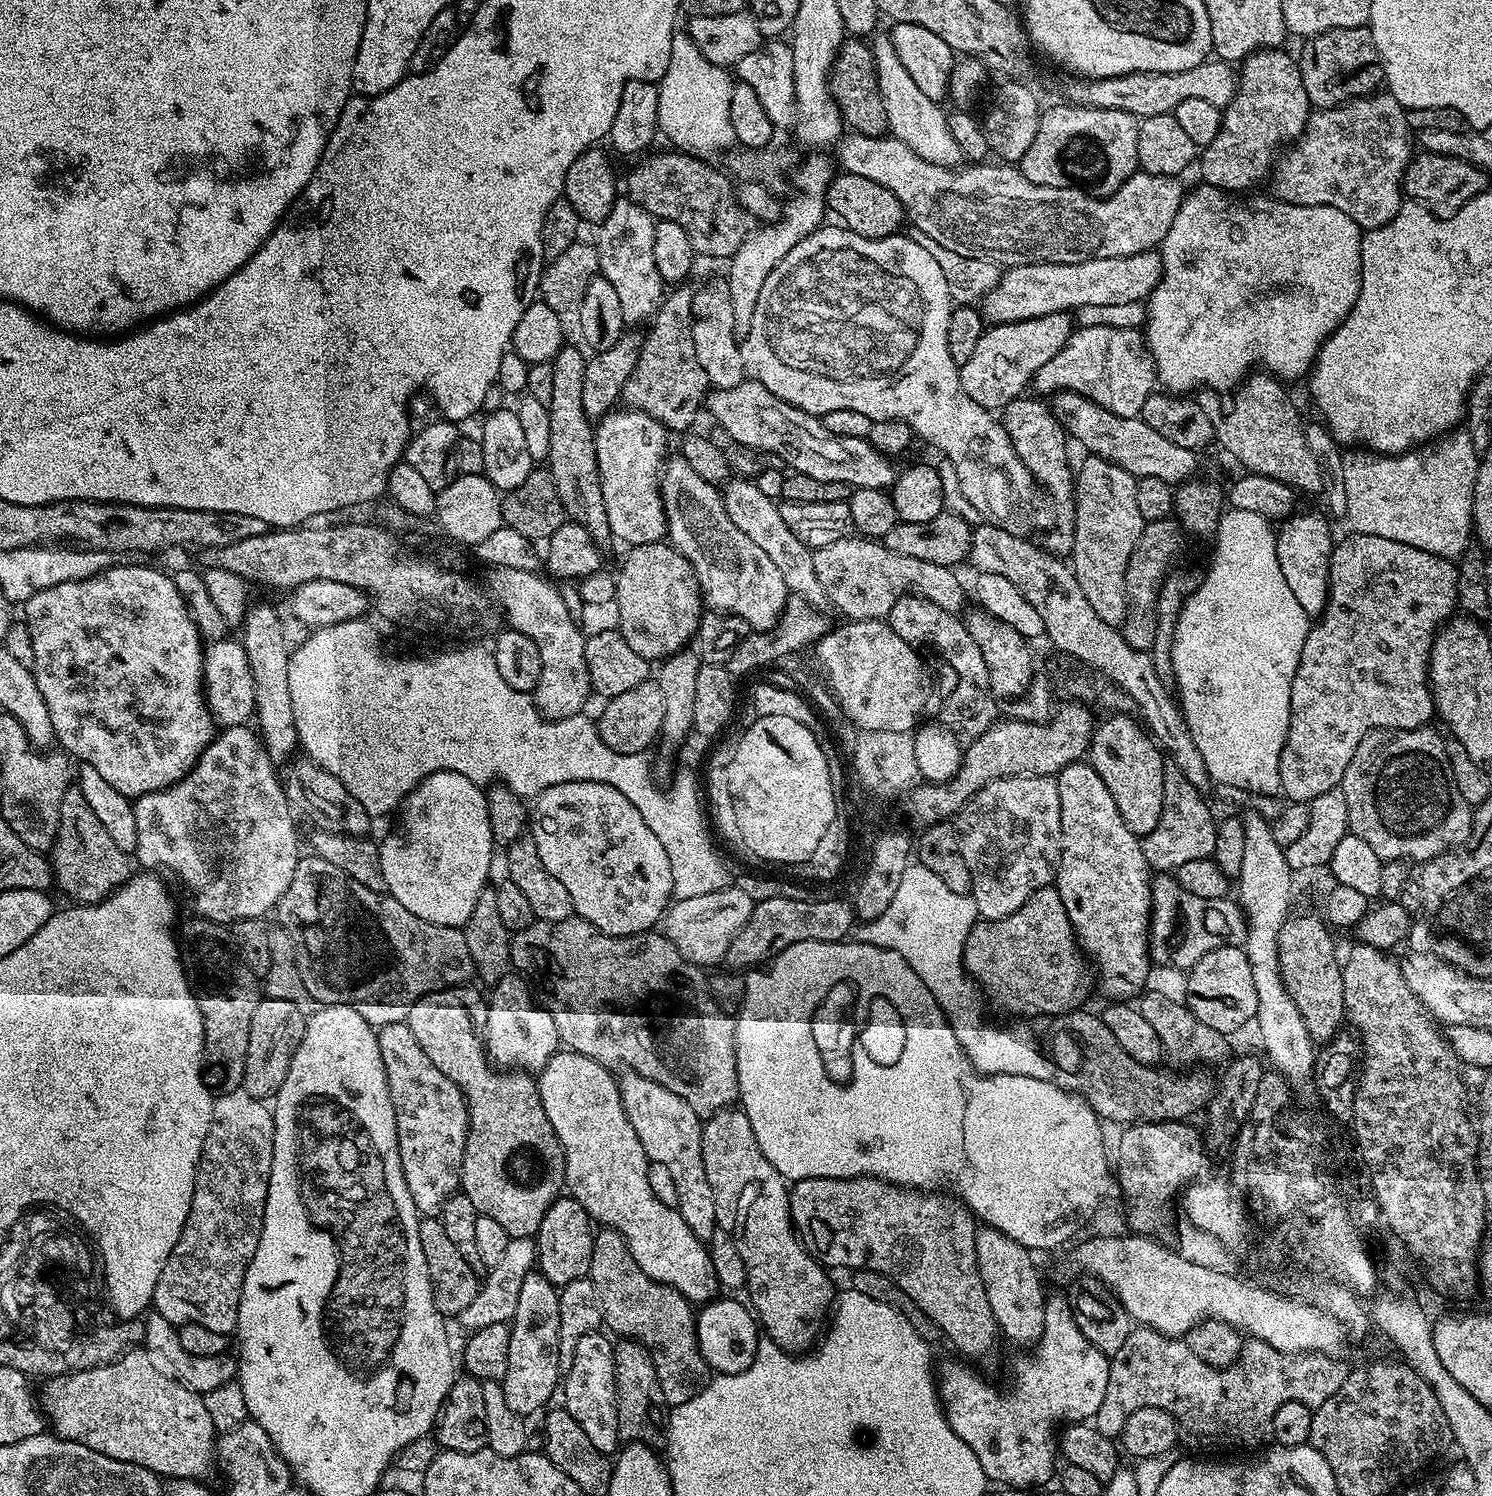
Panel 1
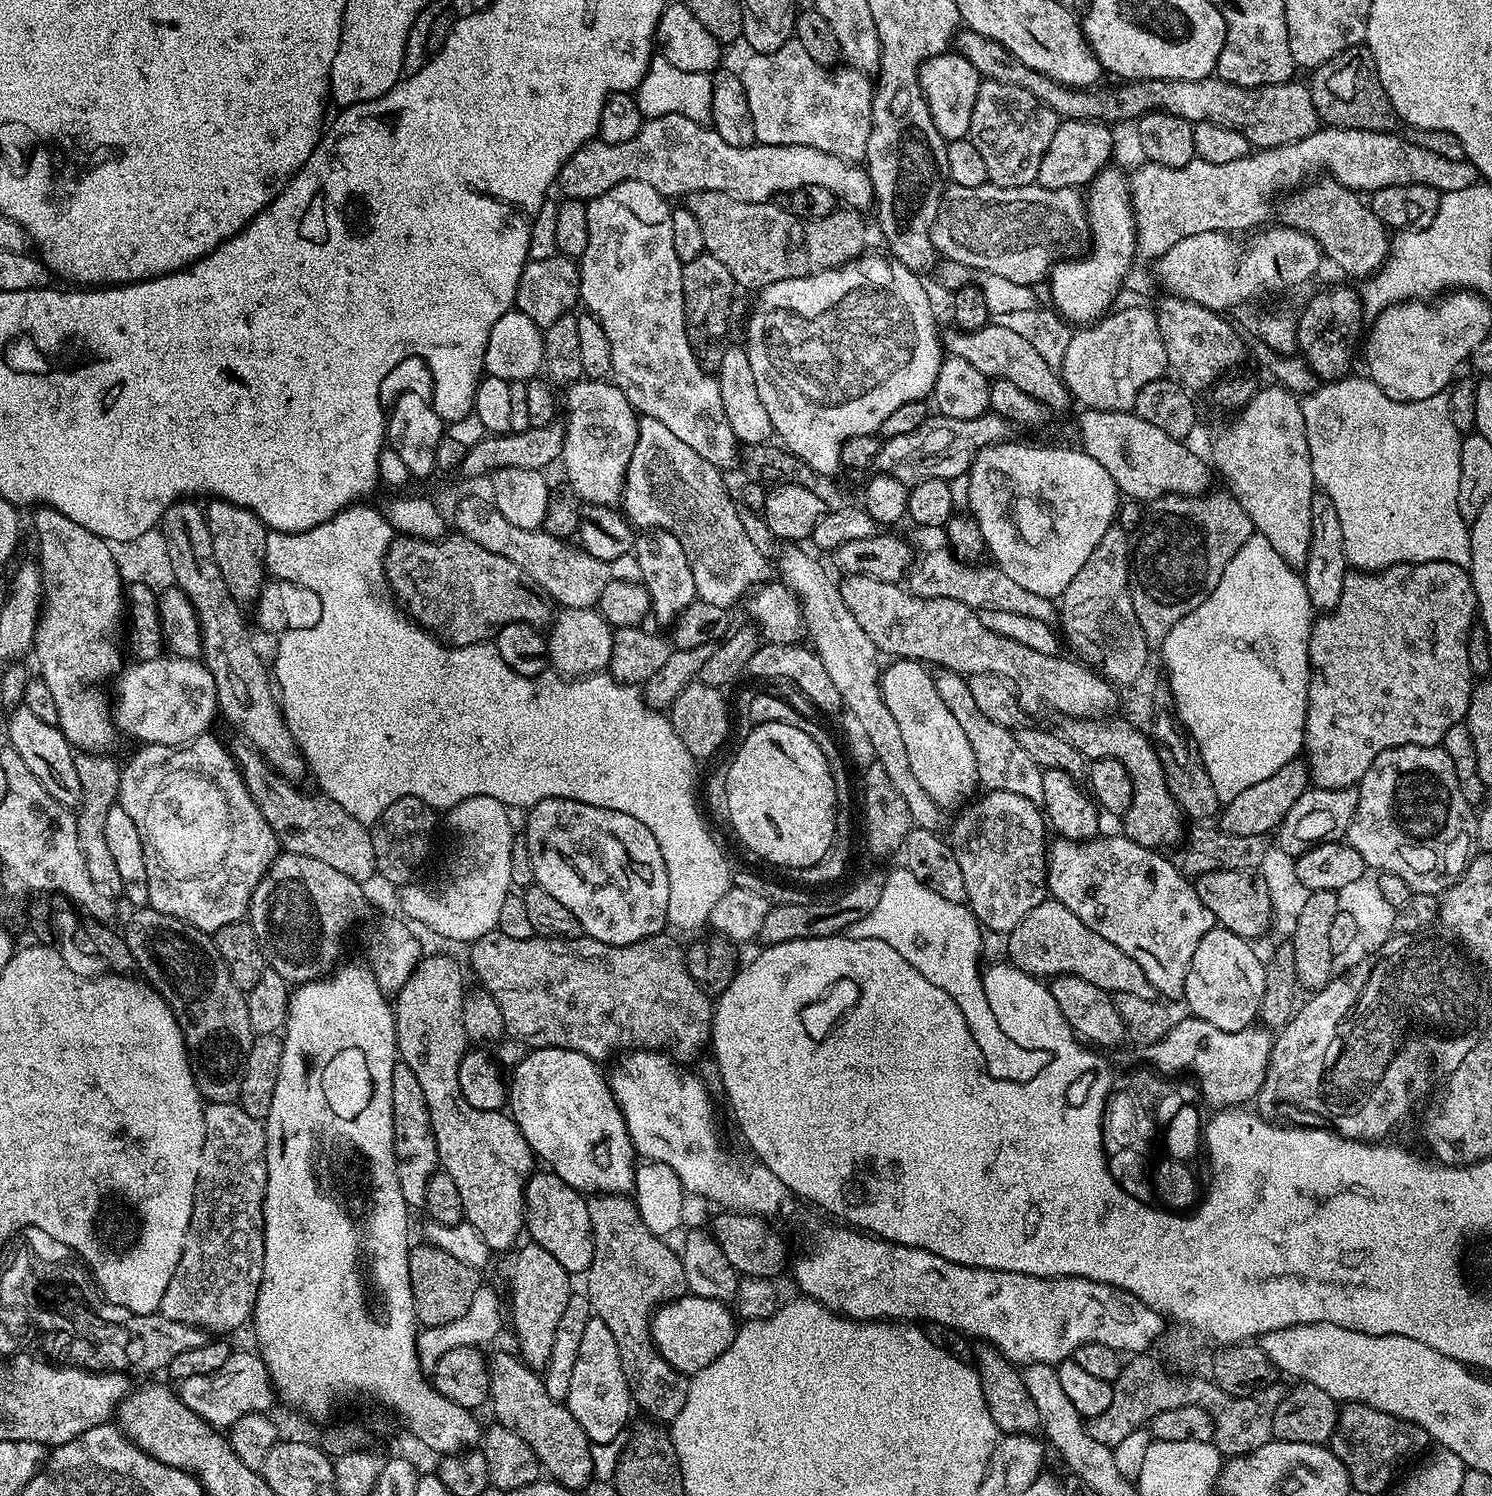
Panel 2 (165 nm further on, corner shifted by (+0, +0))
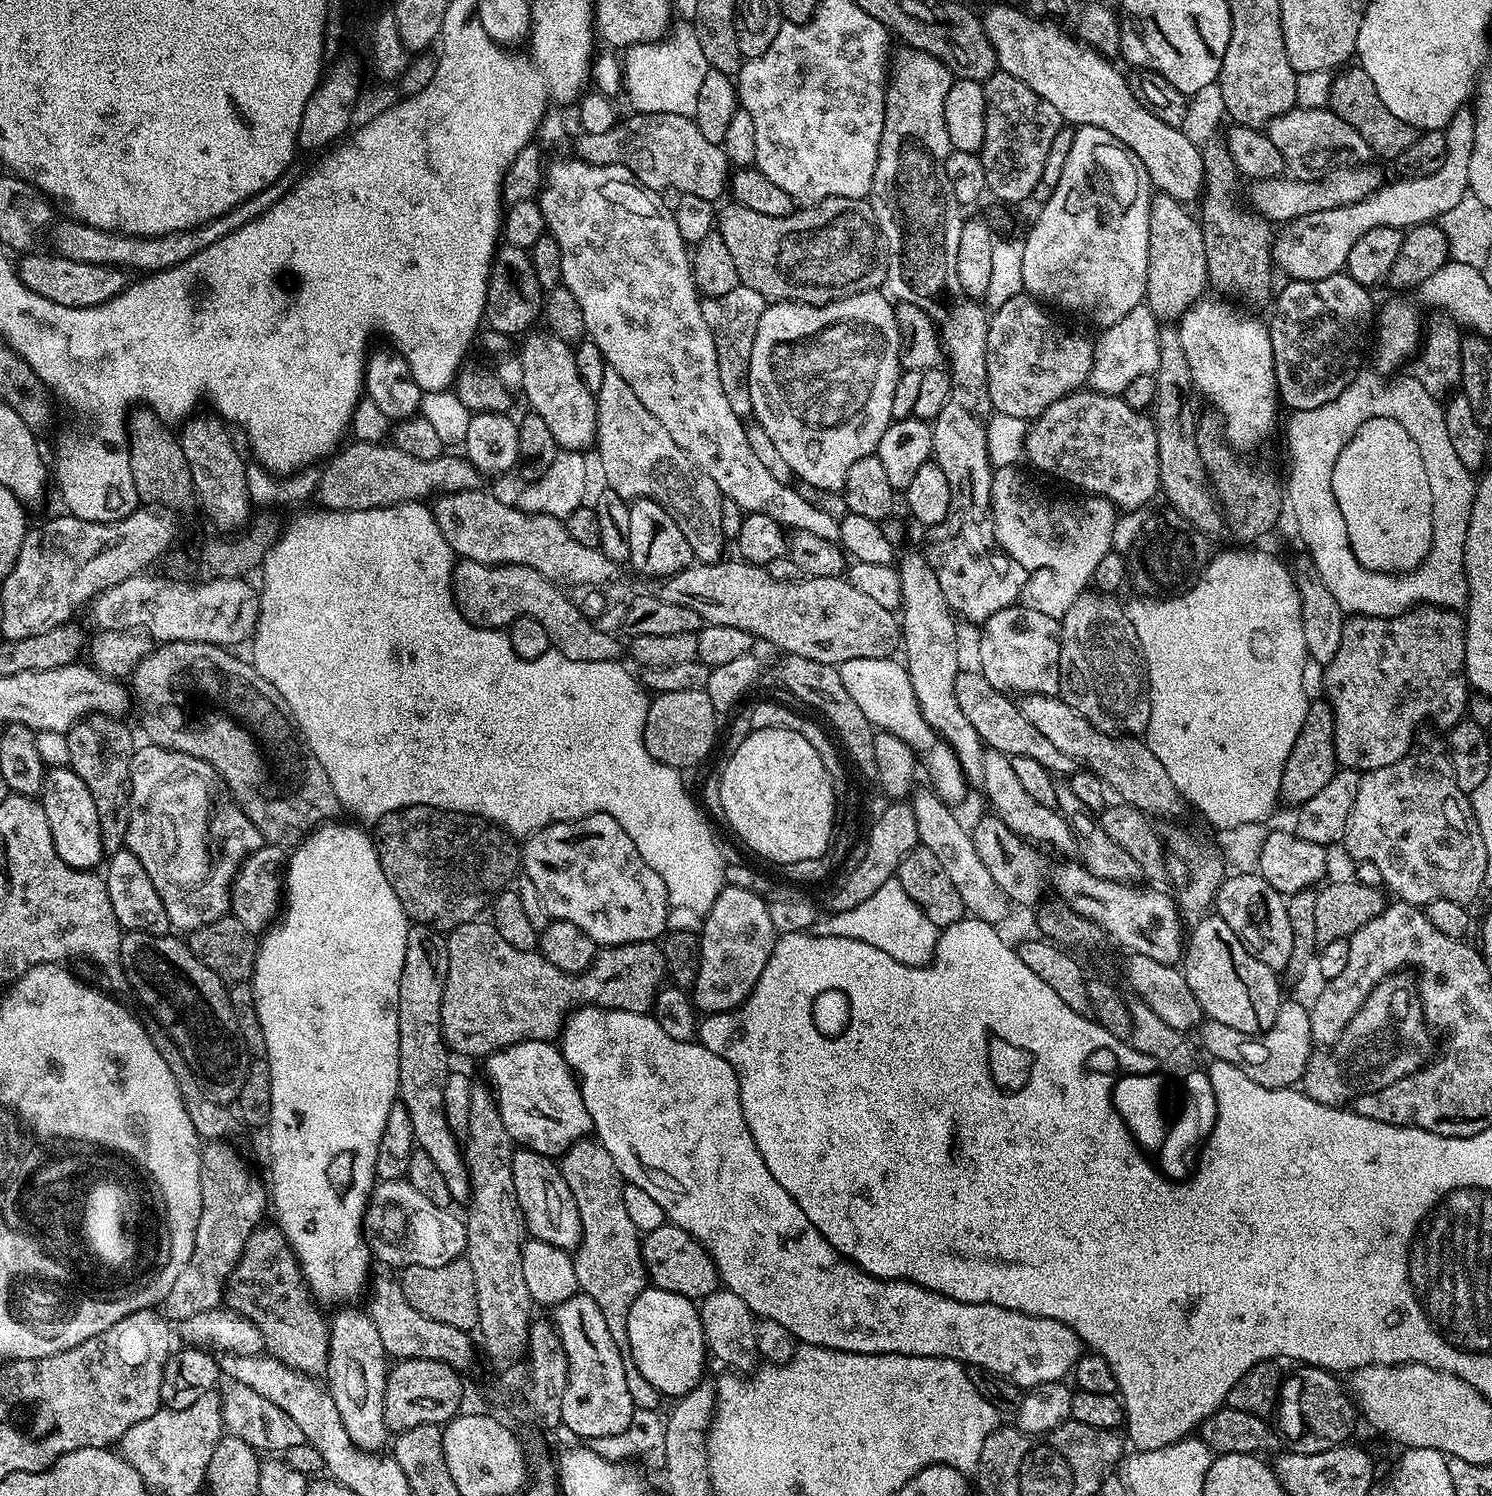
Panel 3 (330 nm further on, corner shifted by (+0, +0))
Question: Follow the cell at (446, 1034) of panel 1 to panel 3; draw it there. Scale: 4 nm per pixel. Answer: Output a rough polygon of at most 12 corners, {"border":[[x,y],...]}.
{"border":[[408,929],[398,990],[399,1103],[453,1201],[468,1166],[444,1113],[445,933]]}

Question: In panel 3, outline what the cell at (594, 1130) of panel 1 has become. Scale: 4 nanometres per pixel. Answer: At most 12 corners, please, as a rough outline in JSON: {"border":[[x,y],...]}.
{"border":[[555,1043],[487,1057],[517,1145],[559,1158],[592,1132]]}

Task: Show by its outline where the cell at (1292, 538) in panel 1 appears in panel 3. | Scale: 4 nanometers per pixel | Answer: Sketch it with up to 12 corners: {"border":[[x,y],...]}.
{"border":[[1208,294],[1178,321],[1237,453],[1276,428],[1269,325]]}

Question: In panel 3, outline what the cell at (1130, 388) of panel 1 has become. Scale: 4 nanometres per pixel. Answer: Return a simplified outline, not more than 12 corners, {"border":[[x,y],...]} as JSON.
{"border":[[1142,303],[1103,329],[1091,391],[1119,396],[1158,366],[1161,325]]}

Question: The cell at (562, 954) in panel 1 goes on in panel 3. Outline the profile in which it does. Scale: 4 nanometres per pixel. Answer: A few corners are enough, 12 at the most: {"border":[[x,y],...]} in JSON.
{"border":[[477,918],[447,933],[440,1033],[487,1057],[555,1041],[581,1006],[647,1013],[656,942],[584,972]]}

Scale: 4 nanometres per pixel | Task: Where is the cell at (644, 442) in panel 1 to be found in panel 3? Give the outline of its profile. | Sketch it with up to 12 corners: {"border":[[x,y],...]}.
{"border":[[550,331],[518,349],[522,395],[561,449],[597,443],[596,398],[573,345]]}

